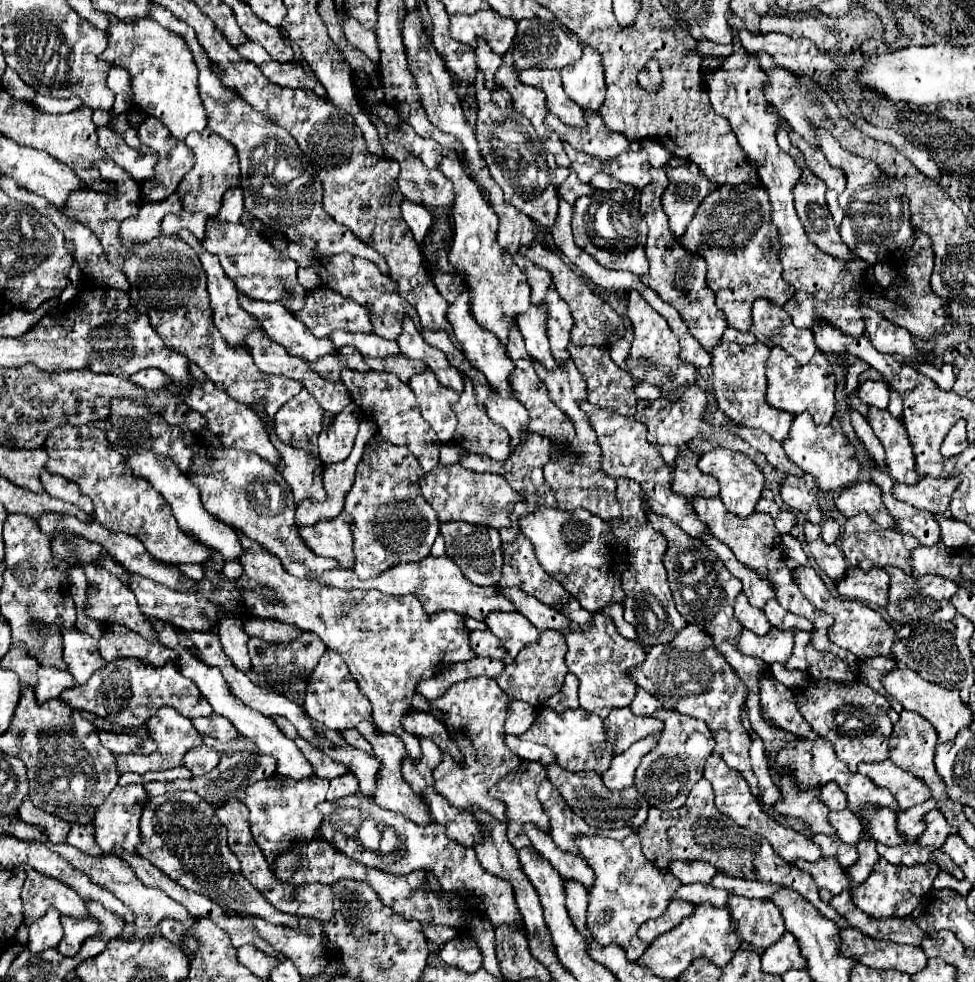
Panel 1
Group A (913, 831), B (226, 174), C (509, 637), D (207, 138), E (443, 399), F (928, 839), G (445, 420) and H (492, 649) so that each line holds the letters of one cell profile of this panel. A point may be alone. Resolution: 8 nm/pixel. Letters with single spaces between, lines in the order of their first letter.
A
B D
C
E G
F
H

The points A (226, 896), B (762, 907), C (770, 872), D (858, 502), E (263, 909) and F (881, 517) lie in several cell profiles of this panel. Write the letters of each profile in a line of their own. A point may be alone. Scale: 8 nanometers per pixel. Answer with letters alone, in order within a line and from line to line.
A E
B
C
D F

